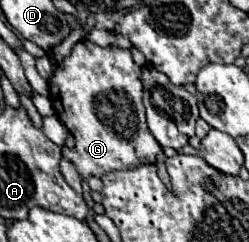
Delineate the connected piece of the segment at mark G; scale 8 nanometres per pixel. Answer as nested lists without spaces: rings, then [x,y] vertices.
[[[82,40],[74,46],[72,54],[64,58],[50,78],[50,102],[56,116],[70,130],[76,140],[74,148],[62,146],[62,156],[70,160],[82,178],[104,176],[112,170],[130,170],[140,164],[152,164],[156,156],[162,152],[162,146],[150,134],[142,104],[142,82],[140,82],[140,66],[134,64],[130,50],[122,48],[100,48],[90,40]]]

